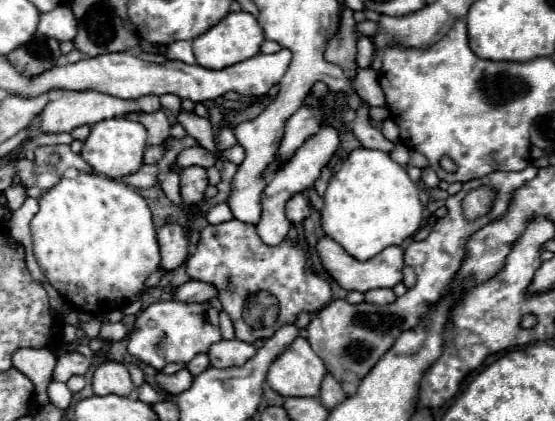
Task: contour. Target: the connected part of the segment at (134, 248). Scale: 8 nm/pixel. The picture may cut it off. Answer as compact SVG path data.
M78 173L74 179L62 177L38 199L38 203L40 209L30 221L34 255L46 279L68 305L90 315L106 315L138 297L144 281L160 265L160 249L152 213L136 189L106 175Z

